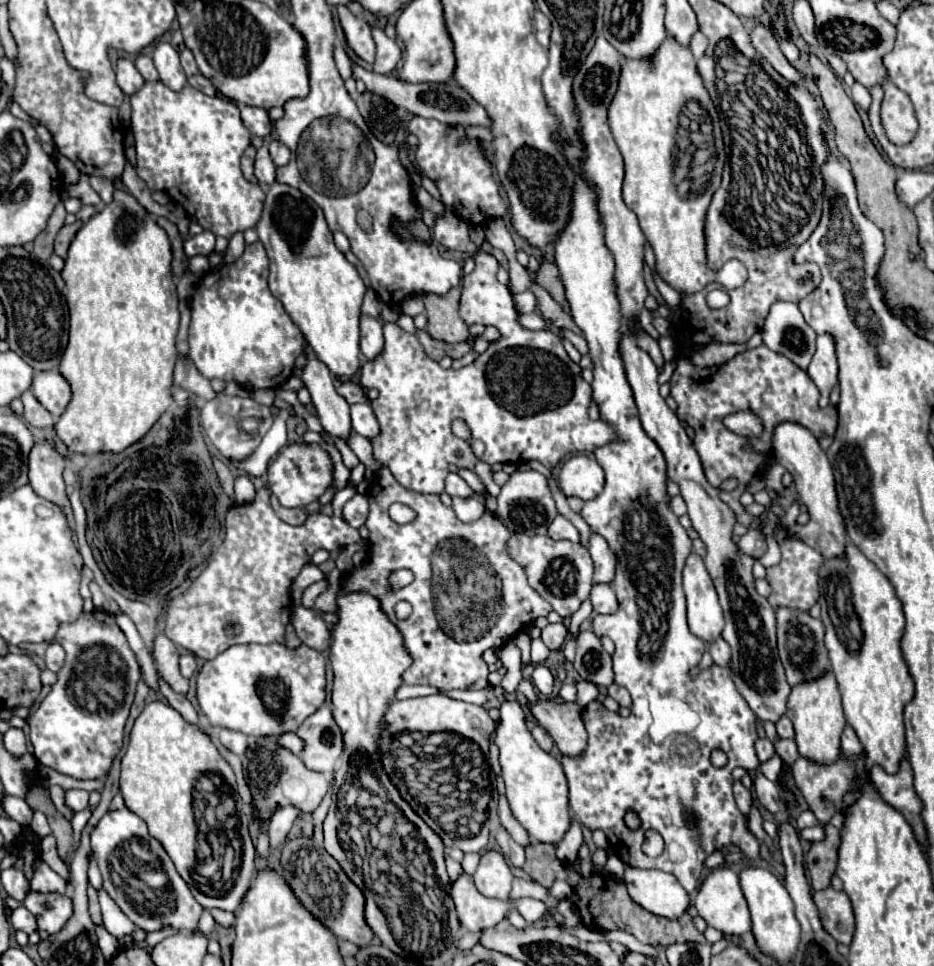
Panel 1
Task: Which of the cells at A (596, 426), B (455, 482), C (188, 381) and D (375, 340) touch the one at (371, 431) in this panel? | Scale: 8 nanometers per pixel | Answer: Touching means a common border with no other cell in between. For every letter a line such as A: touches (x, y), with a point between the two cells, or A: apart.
A: touches (378, 422)
B: apart
C: apart
D: apart

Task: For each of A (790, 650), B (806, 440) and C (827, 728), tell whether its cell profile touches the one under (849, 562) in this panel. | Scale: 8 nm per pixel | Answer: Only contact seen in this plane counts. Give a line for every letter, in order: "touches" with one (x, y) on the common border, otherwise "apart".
A: touches (823, 639)
B: touches (838, 556)
C: touches (839, 693)

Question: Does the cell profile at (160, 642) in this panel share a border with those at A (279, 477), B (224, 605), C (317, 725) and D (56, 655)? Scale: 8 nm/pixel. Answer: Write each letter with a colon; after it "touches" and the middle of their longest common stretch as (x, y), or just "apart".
A: apart
B: touches (171, 641)
C: apart
D: apart

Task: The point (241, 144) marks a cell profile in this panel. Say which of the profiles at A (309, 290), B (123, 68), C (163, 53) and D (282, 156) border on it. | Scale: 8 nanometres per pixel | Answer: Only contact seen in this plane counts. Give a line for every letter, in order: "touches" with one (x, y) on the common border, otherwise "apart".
A: touches (262, 209)
B: touches (139, 90)
C: touches (169, 87)
D: apart

